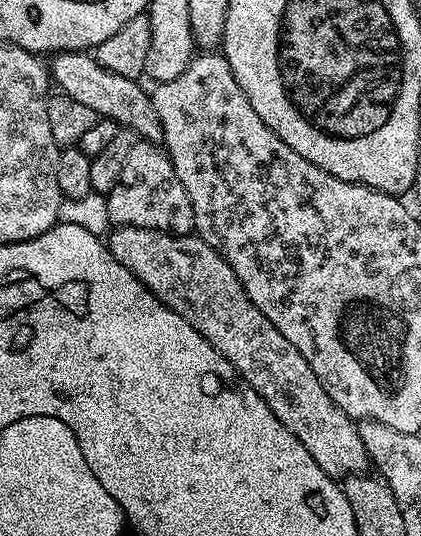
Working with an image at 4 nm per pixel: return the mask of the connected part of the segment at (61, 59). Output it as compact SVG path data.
M86 51L81 52L57 52L49 60L49 76L62 95L69 98L77 98L84 106L93 106L93 110L101 118L107 116L116 120L119 126L135 133L136 137L152 142L162 141L163 124L155 109L155 101L142 88L139 80L121 78L121 74L113 74L105 70L97 61L94 55Z

